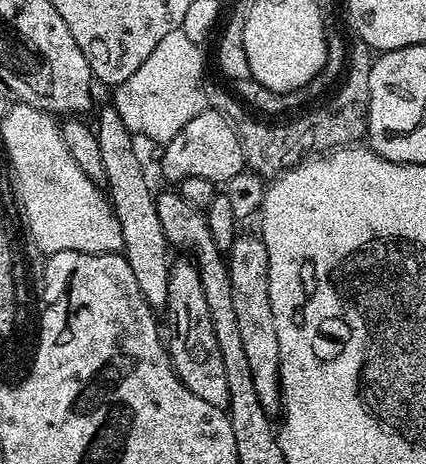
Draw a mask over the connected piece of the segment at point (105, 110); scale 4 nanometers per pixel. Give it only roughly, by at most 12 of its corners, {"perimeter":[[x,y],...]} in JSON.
{"perimeter":[[114,105],[93,126],[121,253],[166,308],[173,251],[136,136]]}

